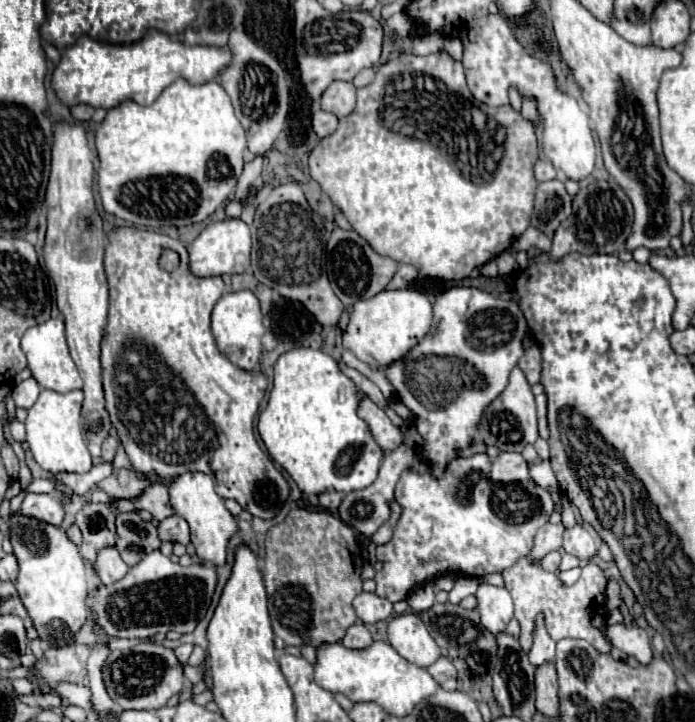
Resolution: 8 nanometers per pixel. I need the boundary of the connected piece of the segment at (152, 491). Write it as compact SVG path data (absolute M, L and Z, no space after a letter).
M151 483L149 487L145 487L145 493L141 493L141 497L137 497L137 501L133 501L135 509L145 509L153 515L153 519L163 521L165 517L173 515L173 509L169 505L169 491L165 483Z

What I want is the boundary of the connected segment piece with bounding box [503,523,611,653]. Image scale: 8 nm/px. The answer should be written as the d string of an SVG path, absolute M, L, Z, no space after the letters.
M545 523L537 535L535 535L535 547L531 551L529 557L519 559L513 567L503 571L505 577L505 589L511 593L513 601L515 601L515 619L521 625L521 647L525 649L525 653L529 653L531 645L533 645L533 627L535 627L535 617L539 611L545 613L545 623L547 623L547 631L549 635L559 641L565 637L573 637L573 639L585 639L589 641L599 653L609 653L611 651L611 643L605 637L605 621L607 621L607 609L605 609L605 587L607 587L607 575L603 573L601 567L589 563L585 567L585 571L581 571L581 577L577 579L575 585L565 587L559 579L557 573L549 573L545 569L541 569L539 565L535 565L533 561L543 557L549 551L561 549L561 537L563 537L563 525L551 525Z

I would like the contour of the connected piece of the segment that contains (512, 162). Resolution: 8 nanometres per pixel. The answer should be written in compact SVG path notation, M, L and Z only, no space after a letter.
M443 49L425 57L413 55L413 53L401 53L397 59L383 63L377 69L377 75L373 83L357 89L357 107L349 117L339 119L339 127L333 135L321 139L317 147L309 155L309 169L311 177L321 185L321 189L329 195L329 199L341 209L341 213L347 217L351 227L377 249L377 253L385 257L393 257L399 263L409 263L419 269L425 277L437 277L445 281L457 281L471 275L475 267L481 267L491 257L497 257L503 253L529 225L529 217L533 211L533 195L537 189L537 179L533 175L533 165L537 161L537 137L533 123L523 119L519 111L515 111L511 105L503 107L487 107L473 99L471 91L465 83L465 67L461 61L455 61L449 53Z

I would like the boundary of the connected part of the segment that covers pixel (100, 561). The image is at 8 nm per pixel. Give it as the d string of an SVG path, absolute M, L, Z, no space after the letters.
M105 547L103 551L99 551L99 557L95 561L95 575L103 585L113 585L121 581L121 577L125 577L127 571L129 571L129 565L123 563L115 547Z

